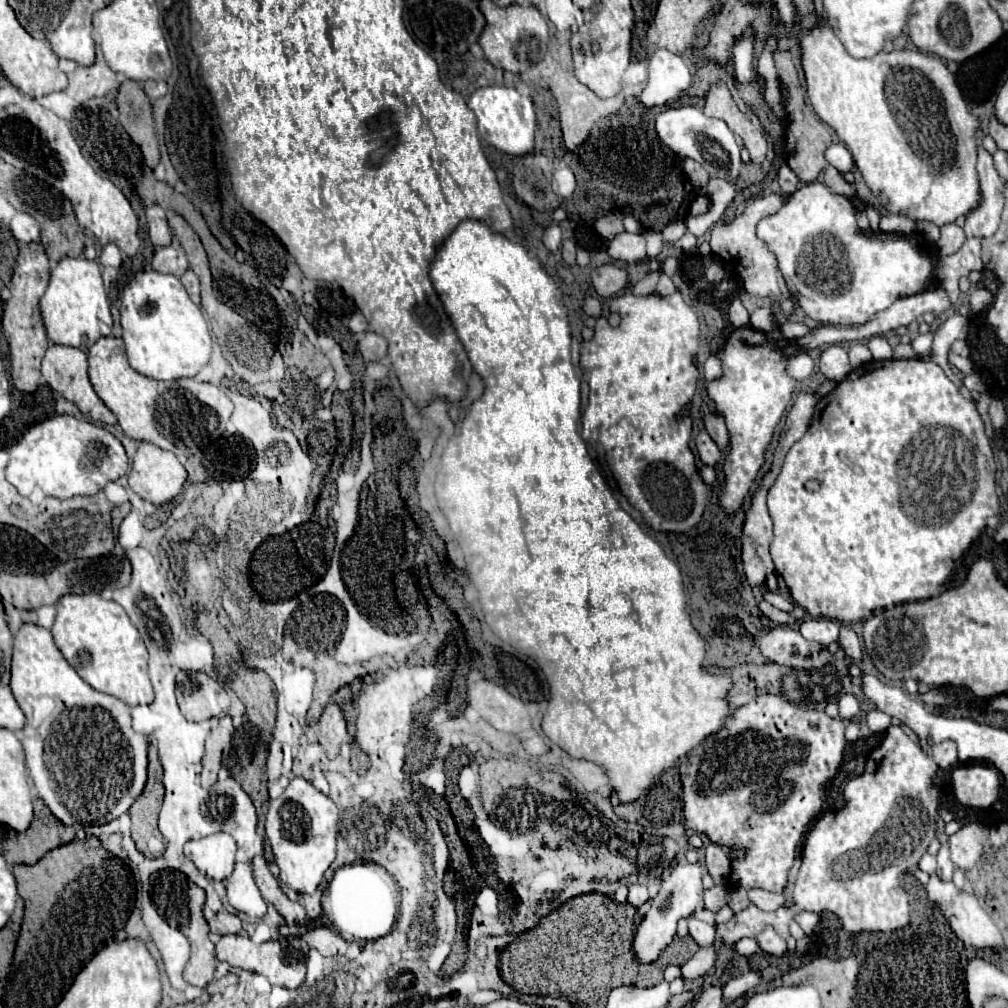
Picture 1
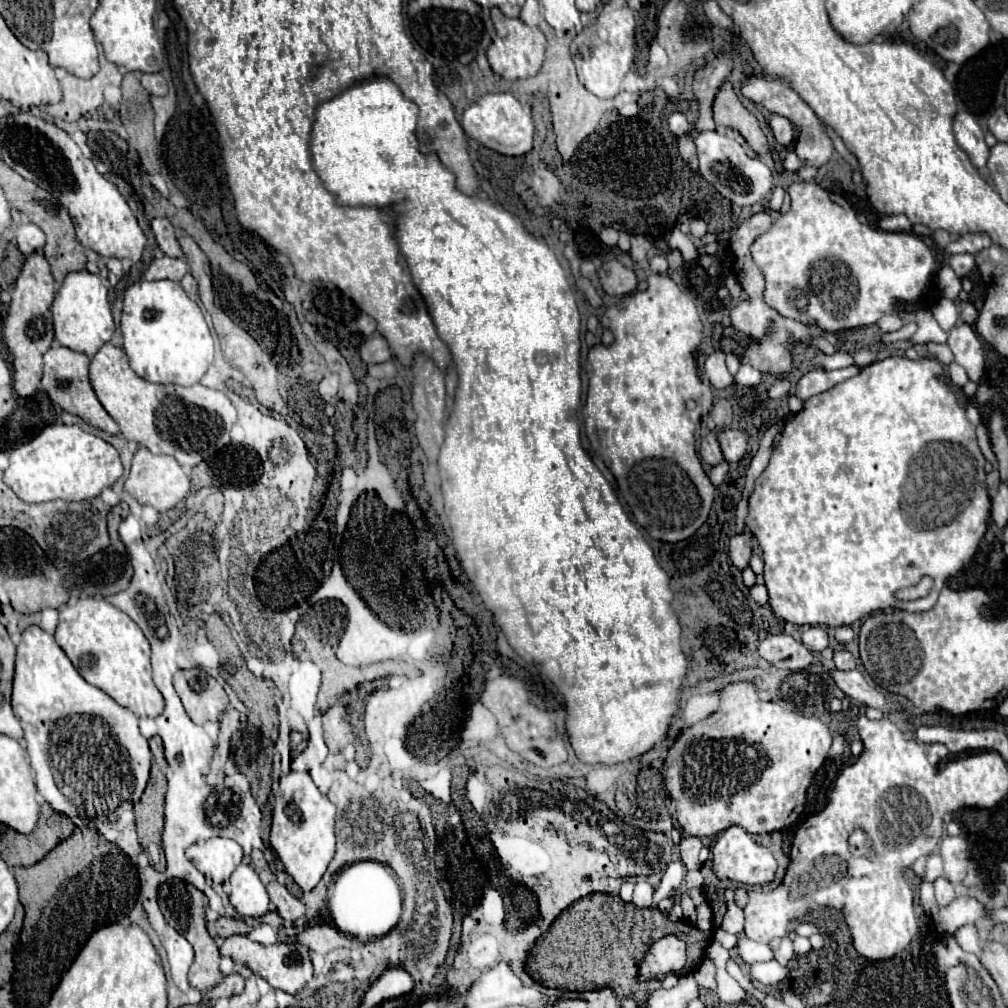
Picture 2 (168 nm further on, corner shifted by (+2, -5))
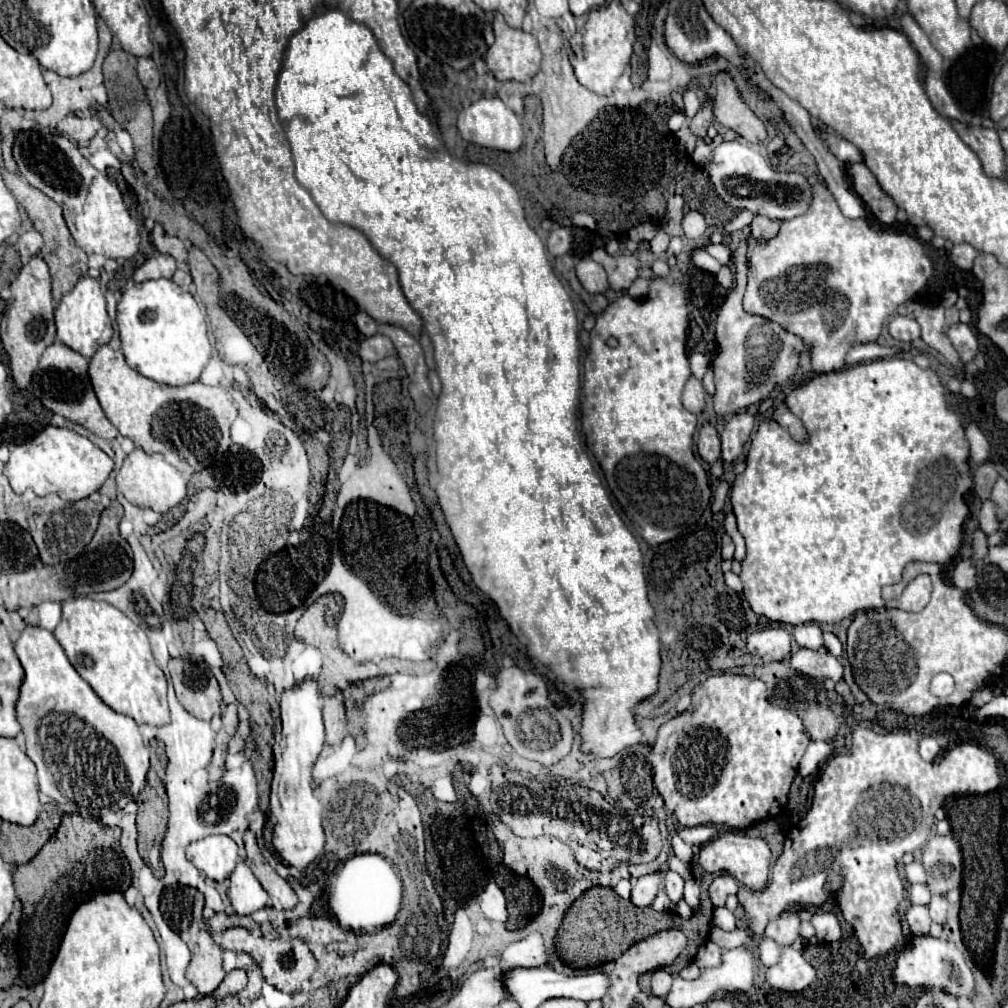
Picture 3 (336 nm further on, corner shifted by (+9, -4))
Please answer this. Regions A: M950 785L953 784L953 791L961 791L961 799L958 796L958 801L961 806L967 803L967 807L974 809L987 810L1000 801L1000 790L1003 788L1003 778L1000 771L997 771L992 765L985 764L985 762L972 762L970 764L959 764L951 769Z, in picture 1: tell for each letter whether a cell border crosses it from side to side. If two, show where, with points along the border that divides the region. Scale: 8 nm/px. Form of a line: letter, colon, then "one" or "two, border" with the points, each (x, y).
A: one

